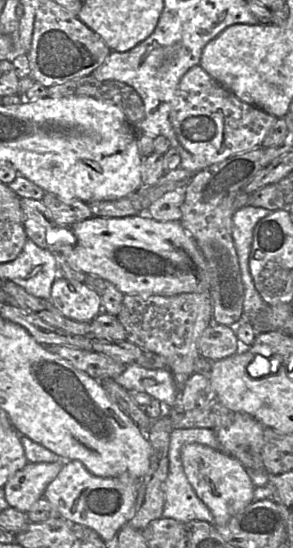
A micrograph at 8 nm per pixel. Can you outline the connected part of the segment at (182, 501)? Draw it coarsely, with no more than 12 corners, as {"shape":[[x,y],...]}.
{"shape":[[192,429],[170,434],[162,518],[214,524],[209,508],[190,485],[181,460]]}

